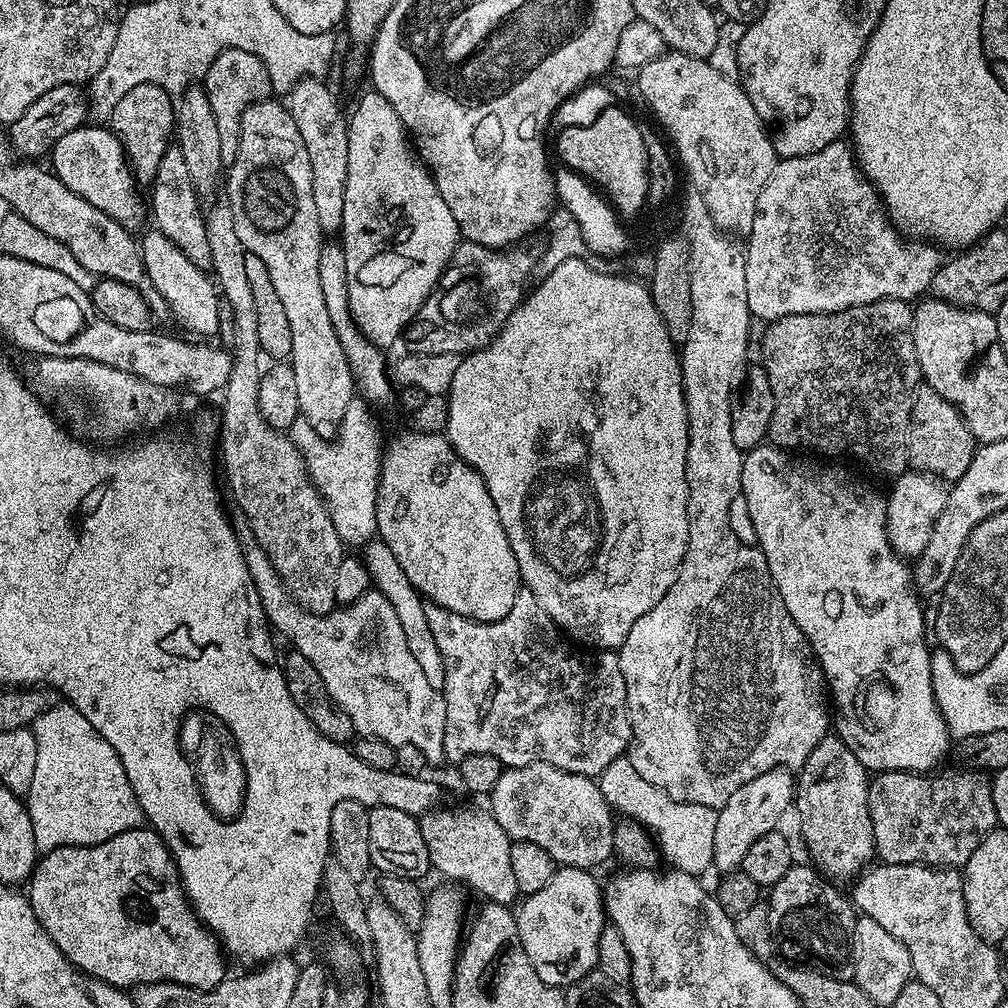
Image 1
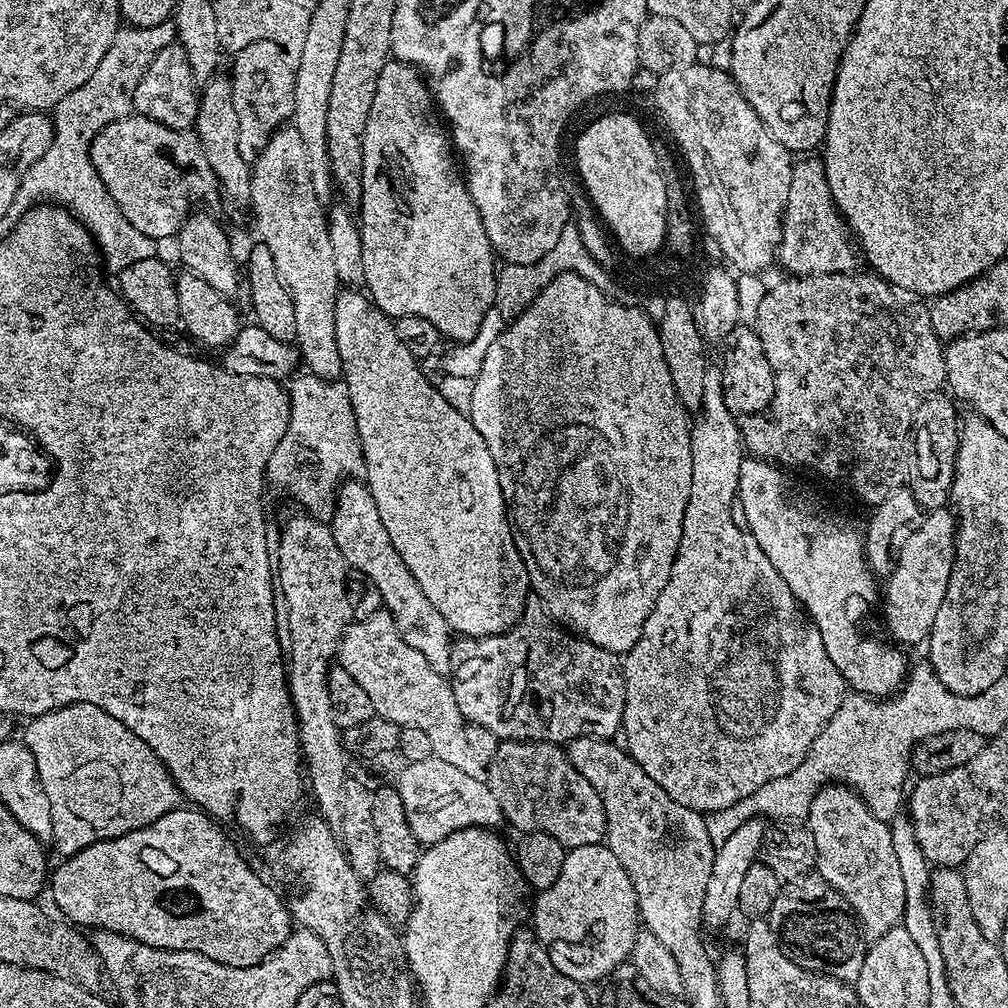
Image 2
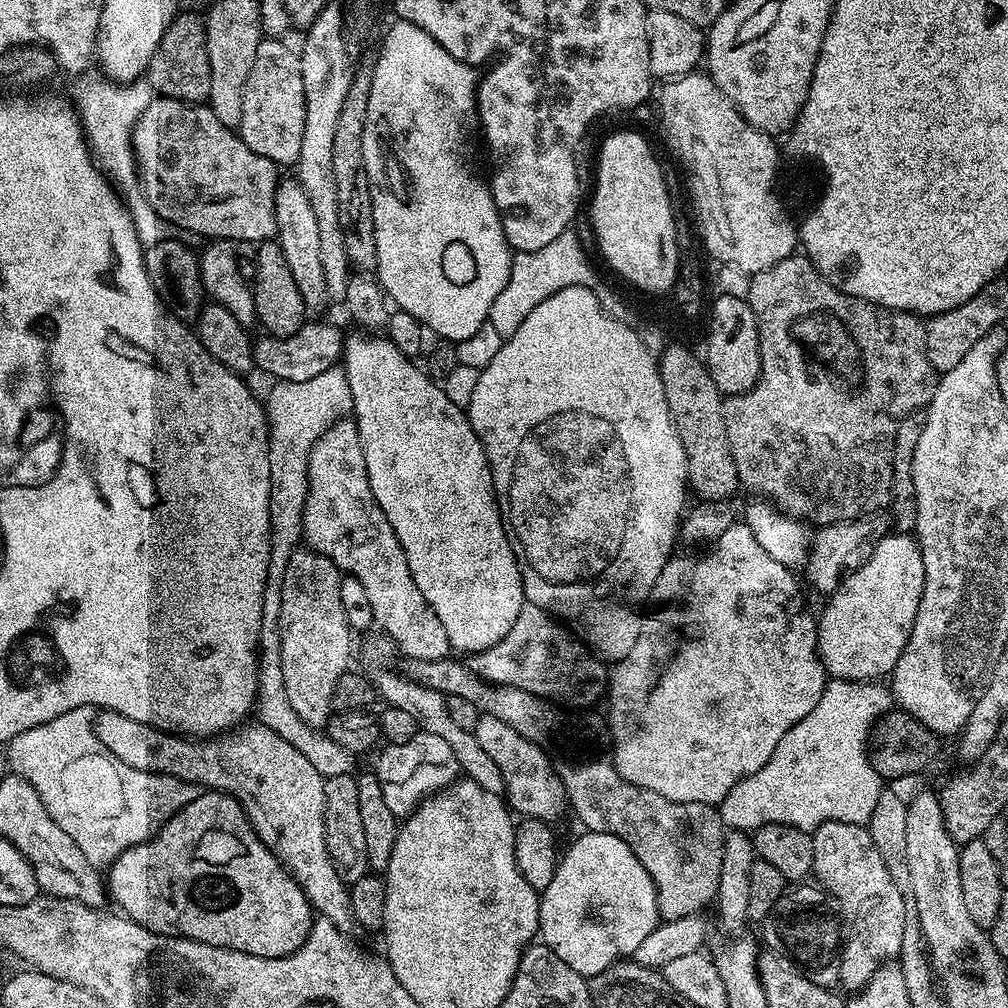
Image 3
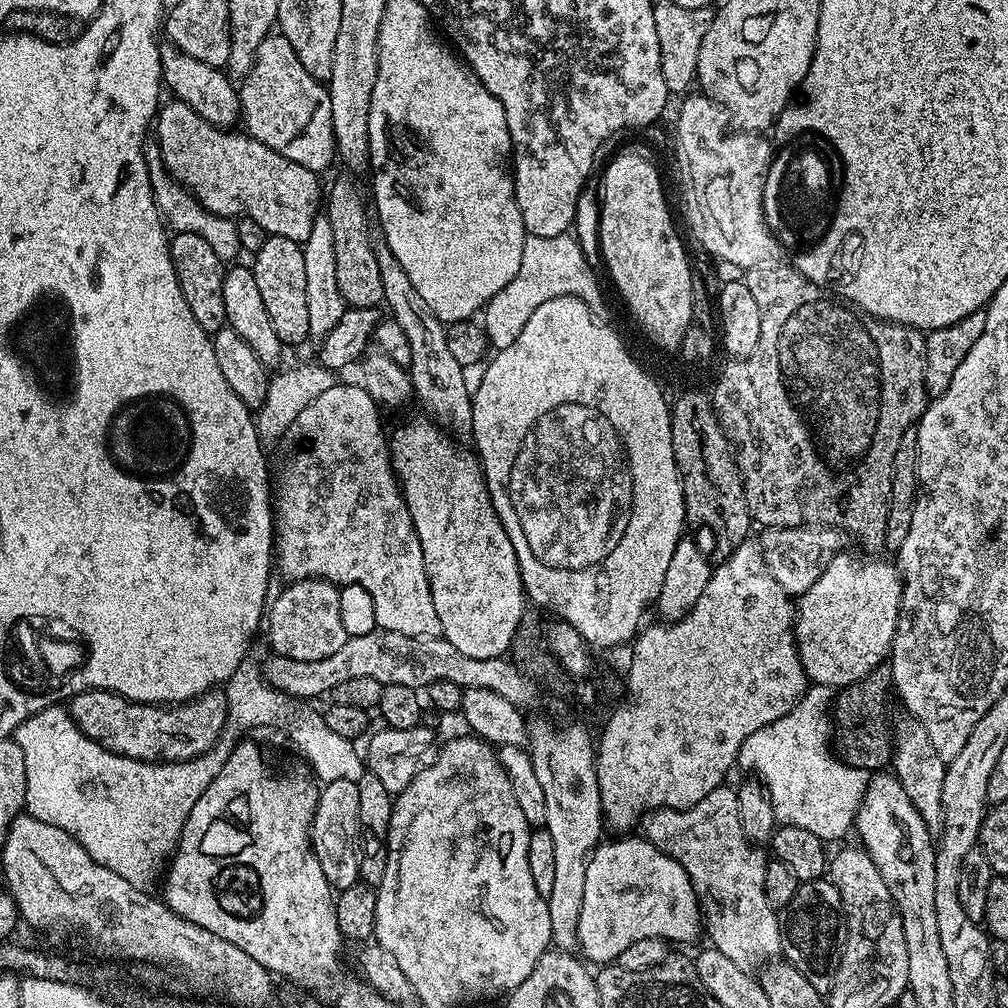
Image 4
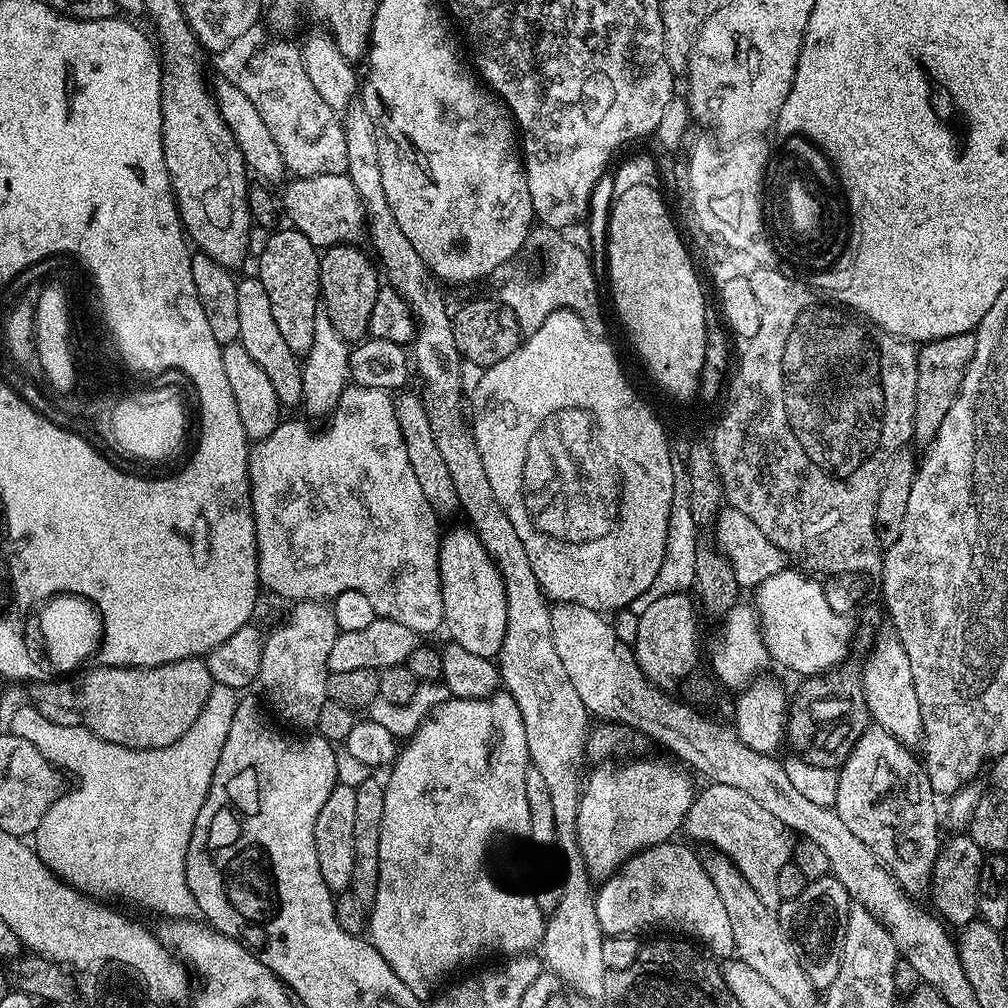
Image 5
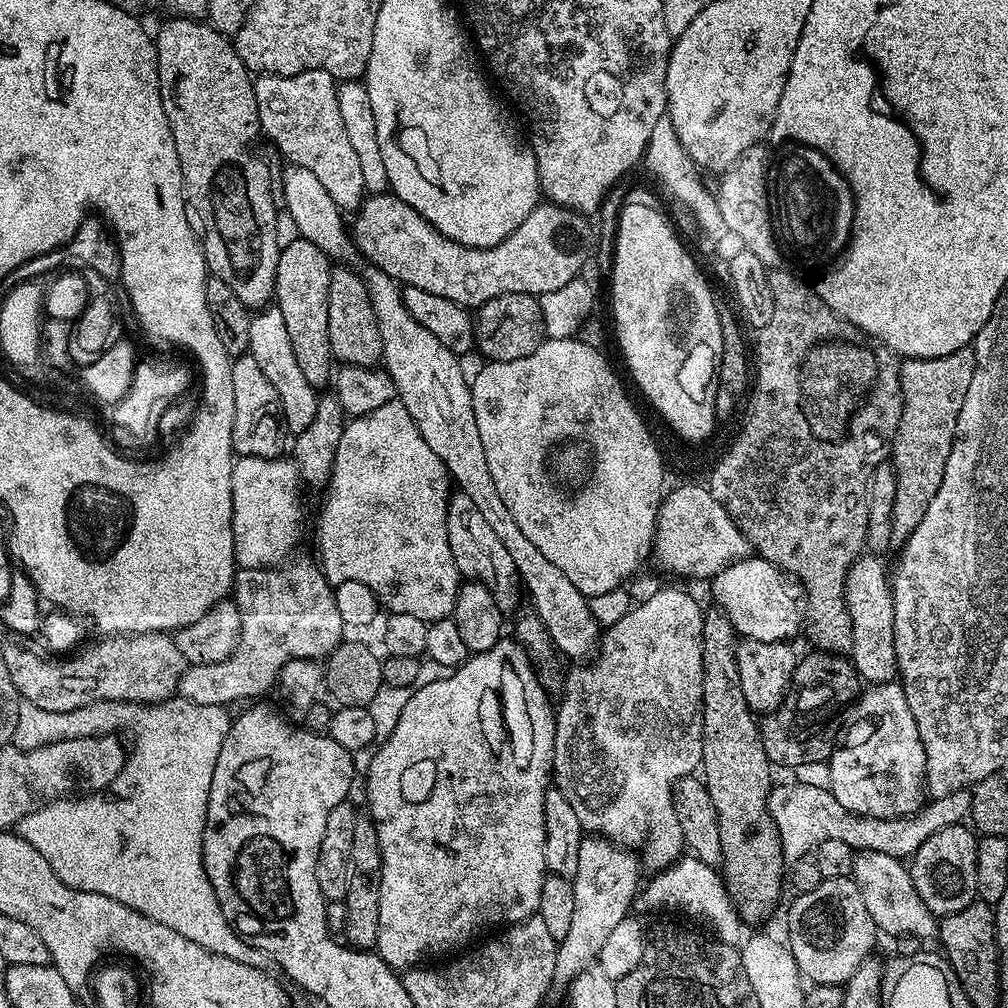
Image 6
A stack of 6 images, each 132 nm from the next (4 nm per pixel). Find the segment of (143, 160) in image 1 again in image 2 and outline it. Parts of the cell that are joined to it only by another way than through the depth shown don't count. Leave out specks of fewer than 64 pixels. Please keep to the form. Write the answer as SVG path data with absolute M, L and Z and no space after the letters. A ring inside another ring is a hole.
M176 42L158 50L142 82L138 82L138 90L134 90L132 106L135 115L145 116L174 130L188 130L195 125L199 105L198 85L192 78L187 54Z

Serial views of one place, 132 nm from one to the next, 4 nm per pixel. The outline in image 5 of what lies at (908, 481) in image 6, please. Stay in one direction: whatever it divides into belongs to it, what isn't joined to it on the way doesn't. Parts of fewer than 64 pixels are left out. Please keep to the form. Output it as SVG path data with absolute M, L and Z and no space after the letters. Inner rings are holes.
M975 331L954 334L950 338L938 338L919 345L916 354L918 358L918 390L916 391L916 413L912 431L915 439L921 440L921 445L931 444L933 438L938 434L938 426L942 426L942 418L946 418L954 398L958 398L962 378L974 358L975 349Z

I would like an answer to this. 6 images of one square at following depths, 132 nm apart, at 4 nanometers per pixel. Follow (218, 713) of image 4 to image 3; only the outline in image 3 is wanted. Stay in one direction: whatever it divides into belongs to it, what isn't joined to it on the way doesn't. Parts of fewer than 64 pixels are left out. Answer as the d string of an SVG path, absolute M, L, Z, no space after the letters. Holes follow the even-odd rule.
M100 710L95 713L92 729L98 742L102 742L110 754L122 758L126 766L134 766L134 770L173 776L201 789L226 792L233 796L248 813L256 838L273 852L301 888L345 887L346 882L333 866L325 846L325 778L300 750L290 746L286 738L278 738L278 734L265 724L245 722L215 738L185 738L146 726L146 722L134 722L134 718L126 718L126 714L121 712Z

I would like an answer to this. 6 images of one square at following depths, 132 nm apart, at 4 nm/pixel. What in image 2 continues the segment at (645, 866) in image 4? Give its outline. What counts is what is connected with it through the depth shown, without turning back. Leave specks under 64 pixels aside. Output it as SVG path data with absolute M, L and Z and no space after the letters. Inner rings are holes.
M580 842L564 853L561 873L554 884L539 893L532 908L531 927L540 945L546 950L550 962L563 976L577 982L595 982L609 976L631 957L634 938L638 931L636 895L629 878L610 849L603 843Z

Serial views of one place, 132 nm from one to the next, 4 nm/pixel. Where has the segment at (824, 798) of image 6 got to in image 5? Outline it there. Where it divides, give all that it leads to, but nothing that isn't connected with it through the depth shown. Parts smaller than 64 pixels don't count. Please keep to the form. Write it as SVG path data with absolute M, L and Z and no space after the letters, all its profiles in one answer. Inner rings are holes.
M714 783L704 787L708 788L701 787L697 791L696 799L686 814L683 835L688 835L692 840L701 840L704 844L713 844L716 847L713 849L719 855L728 857L744 875L746 882L754 886L754 894L758 894L768 908L779 909L782 901L778 894L778 872L793 859L793 833L778 818L774 818L770 810L758 806L746 790Z

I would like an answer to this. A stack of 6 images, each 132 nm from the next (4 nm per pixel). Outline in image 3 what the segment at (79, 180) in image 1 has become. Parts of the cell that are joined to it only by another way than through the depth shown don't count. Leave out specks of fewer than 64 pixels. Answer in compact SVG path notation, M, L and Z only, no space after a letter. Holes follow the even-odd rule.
M157 95L150 102L150 106L146 106L146 110L142 110L142 118L138 118L138 122L134 126L132 131L132 155L136 157L140 185L144 188L144 194L150 206L161 218L168 221L169 225L176 227L177 224L180 230L194 232L197 237L207 238L209 241L231 240L233 242L241 242L240 240L256 240L255 242L263 242L275 237L276 189L278 187L278 175L276 176L276 172L278 172L278 165L270 158L262 158L262 154L254 154L254 150L250 150L250 146L246 146L243 138L233 129L227 128L222 122L218 122L218 118L212 113L211 108L203 103L190 104L187 100L175 100L169 96Z

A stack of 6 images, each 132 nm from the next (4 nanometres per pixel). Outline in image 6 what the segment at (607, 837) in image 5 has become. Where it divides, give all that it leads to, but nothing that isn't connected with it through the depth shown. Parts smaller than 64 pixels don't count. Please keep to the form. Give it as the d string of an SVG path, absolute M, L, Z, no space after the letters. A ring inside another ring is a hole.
M595 834L585 835L578 846L578 870L570 877L574 886L574 915L566 938L559 941L554 962L553 985L561 990L571 985L572 979L597 963L606 937L622 918L633 911L634 901L641 887L642 864L629 849Z

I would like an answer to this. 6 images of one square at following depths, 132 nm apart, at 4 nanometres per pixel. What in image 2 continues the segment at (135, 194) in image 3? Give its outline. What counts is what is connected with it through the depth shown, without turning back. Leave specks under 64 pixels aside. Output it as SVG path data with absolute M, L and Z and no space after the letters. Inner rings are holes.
M171 19L145 28L122 26L116 31L110 50L106 50L102 62L98 62L98 70L94 70L78 90L66 94L66 98L56 104L51 113L54 138L50 148L22 178L18 194L14 194L14 202L8 211L9 221L19 220L29 208L41 202L55 202L67 208L88 229L96 241L103 267L108 267L112 274L119 274L126 270L126 266L134 266L134 262L142 262L142 258L157 255L157 241L142 234L142 230L134 230L110 198L106 186L102 186L92 165L90 150L96 135L110 126L110 122L133 115L132 99L134 90L138 90L138 82L142 82L158 50L170 46L176 39L176 27Z

